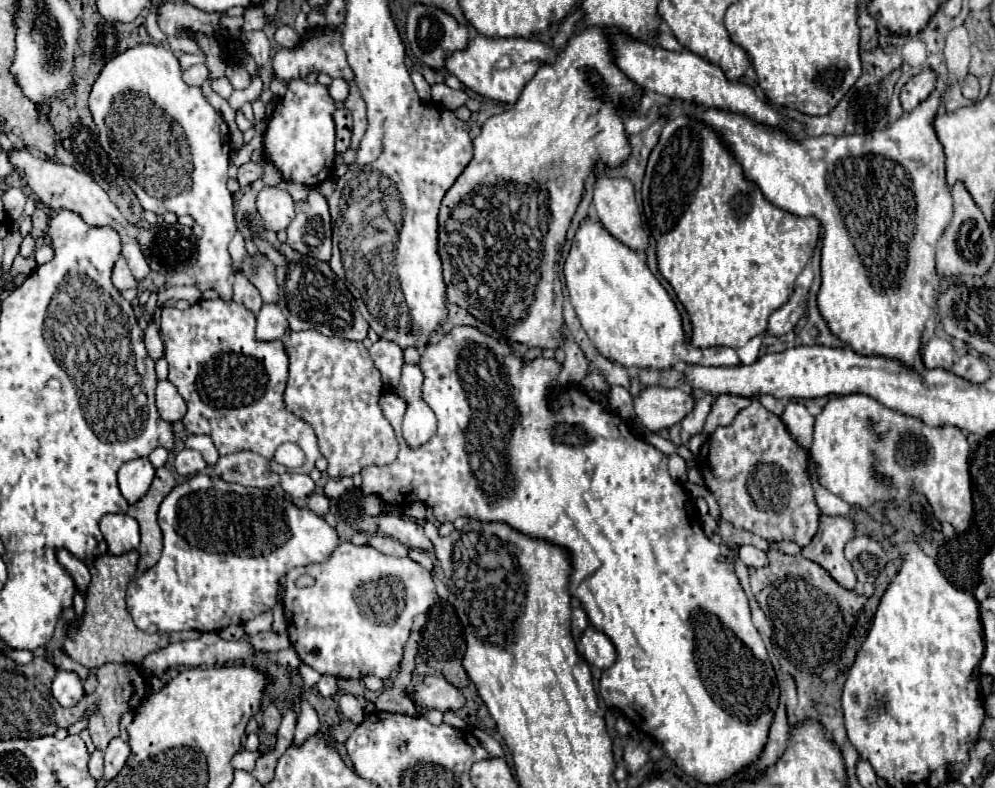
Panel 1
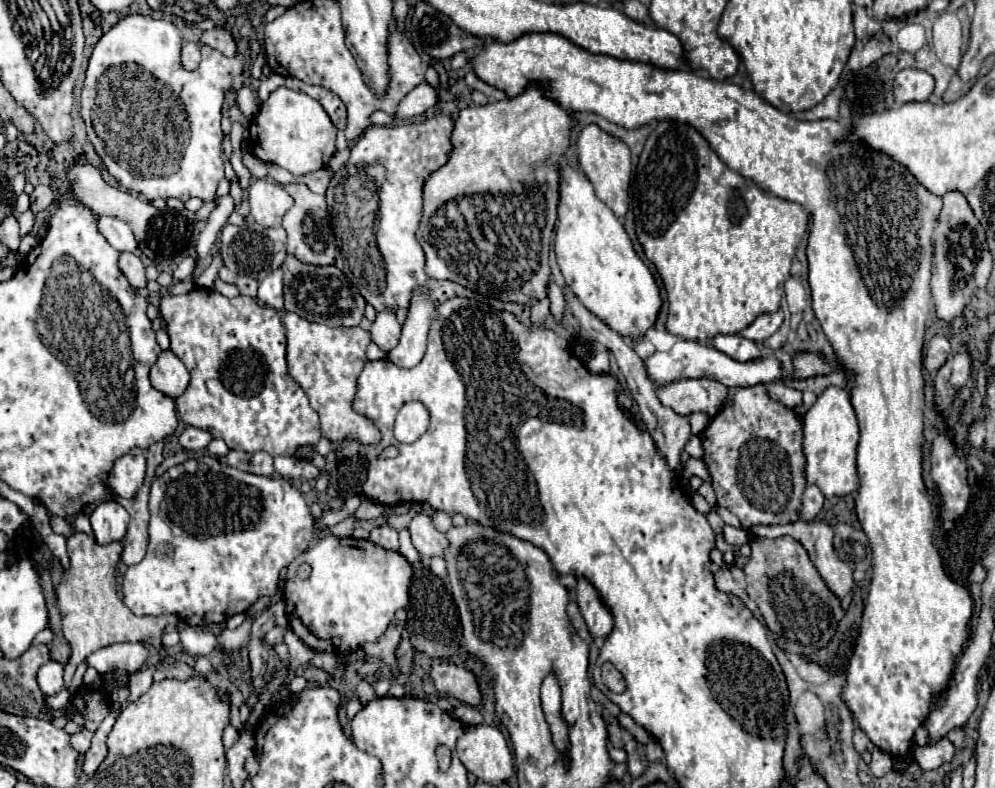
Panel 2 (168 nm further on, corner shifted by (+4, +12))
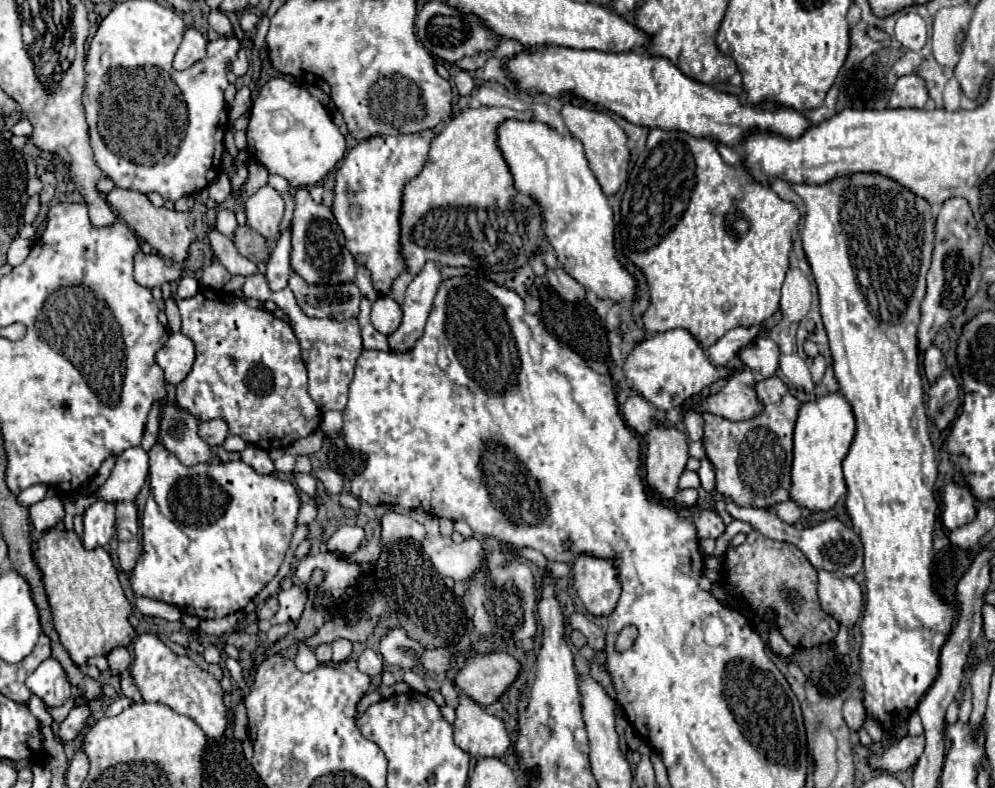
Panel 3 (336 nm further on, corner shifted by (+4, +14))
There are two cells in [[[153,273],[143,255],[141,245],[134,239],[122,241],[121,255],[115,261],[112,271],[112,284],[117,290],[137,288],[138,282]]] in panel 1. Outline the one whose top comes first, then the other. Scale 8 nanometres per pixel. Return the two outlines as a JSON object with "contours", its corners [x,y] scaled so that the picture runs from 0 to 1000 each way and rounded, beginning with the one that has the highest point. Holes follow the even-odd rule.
{"contours":[[[[125,303],[123,306],[123,319],[122,324],[128,331],[130,343],[136,355],[142,358],[151,346],[154,346],[150,334],[148,332],[146,325],[144,324],[142,311],[135,303]]],[[[120,324],[116,331],[116,336],[113,344],[113,360],[118,368],[124,369],[127,367],[138,365],[139,355],[136,355],[132,343],[130,343],[128,331],[124,324]]]]}

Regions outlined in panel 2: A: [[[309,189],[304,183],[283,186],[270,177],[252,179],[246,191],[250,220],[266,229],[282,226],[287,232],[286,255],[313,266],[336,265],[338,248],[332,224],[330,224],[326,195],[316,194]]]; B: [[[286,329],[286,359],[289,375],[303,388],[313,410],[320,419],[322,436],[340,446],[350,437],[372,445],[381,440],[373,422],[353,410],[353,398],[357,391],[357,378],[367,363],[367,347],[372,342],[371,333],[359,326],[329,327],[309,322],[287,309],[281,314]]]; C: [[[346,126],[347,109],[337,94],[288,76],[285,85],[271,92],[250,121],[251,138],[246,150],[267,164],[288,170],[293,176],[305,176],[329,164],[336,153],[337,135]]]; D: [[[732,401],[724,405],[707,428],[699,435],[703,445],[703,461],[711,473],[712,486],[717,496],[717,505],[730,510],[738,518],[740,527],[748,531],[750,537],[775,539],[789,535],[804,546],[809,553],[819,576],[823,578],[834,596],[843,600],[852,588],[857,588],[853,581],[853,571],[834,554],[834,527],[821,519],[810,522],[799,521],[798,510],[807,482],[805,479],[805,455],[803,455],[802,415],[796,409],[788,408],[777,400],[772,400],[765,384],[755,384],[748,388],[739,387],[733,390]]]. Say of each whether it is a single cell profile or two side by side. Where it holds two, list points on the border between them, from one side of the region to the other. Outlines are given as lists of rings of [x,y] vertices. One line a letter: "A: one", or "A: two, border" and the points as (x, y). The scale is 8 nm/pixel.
A: two, border (284, 186), (293, 203), (283, 214), (282, 225)
B: one
C: two, border (285, 85), (296, 91), (307, 93), (316, 99), (330, 121), (339, 130)
D: two, border (798, 521), (784, 524), (756, 524), (752, 525), (748, 530)

